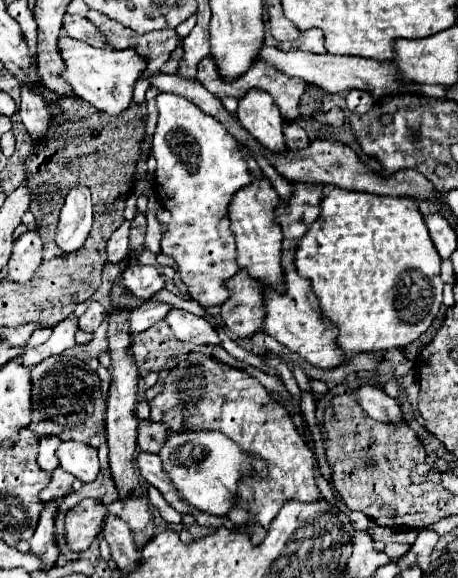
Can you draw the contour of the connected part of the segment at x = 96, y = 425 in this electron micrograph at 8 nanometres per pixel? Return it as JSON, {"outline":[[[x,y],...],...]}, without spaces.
{"outline":[[[62,353],[62,355],[54,355],[44,359],[42,363],[38,363],[32,369],[32,423],[30,423],[30,431],[36,433],[36,437],[48,437],[48,435],[56,435],[62,441],[80,441],[80,443],[88,443],[90,437],[94,437],[96,433],[104,431],[104,395],[100,389],[100,379],[96,375],[96,371],[90,369],[88,363]]]}

